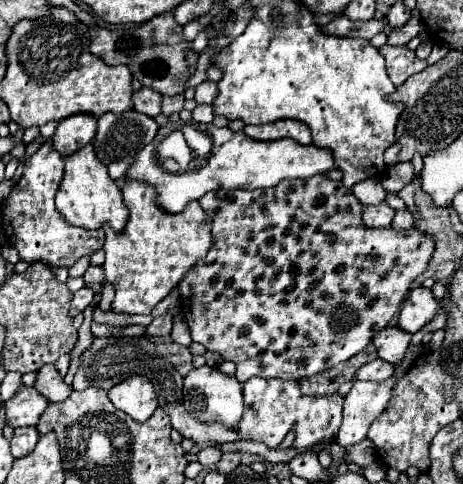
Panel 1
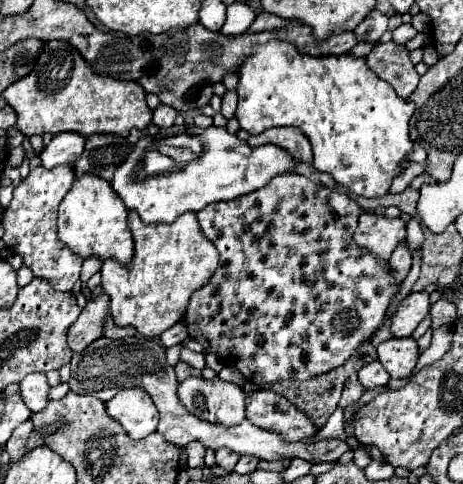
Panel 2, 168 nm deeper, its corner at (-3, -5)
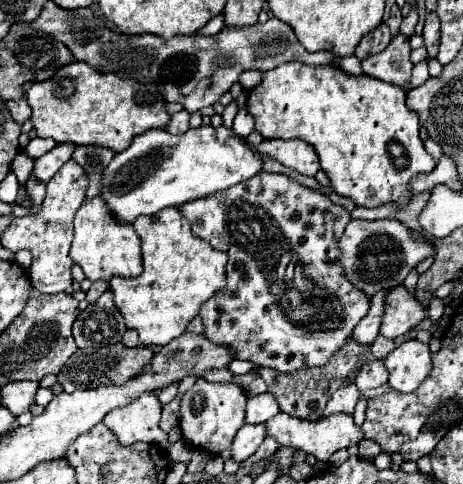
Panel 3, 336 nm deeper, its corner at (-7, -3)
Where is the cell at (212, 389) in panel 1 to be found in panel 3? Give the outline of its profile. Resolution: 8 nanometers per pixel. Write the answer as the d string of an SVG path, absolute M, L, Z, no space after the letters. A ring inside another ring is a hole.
M196 379L192 389L188 389L180 401L180 427L184 439L212 455L230 449L236 431L244 425L246 399L244 389L236 383L208 383L204 379Z

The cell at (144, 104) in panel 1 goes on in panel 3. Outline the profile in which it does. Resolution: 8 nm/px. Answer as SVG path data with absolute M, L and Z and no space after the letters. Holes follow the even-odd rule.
M180 111L180 113L174 113L170 117L170 123L164 127L168 133L184 133L188 131L188 119L190 119L190 113L188 111Z

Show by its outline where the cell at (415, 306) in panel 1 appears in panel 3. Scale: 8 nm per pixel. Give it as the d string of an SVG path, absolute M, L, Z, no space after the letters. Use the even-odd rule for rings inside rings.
M398 285L386 297L386 311L382 317L380 333L388 339L396 339L420 325L424 317L426 311L422 303L404 285Z

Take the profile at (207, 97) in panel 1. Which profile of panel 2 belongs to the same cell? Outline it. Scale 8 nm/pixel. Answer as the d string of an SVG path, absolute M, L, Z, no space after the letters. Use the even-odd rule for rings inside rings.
M230 91L222 97L222 115L226 119L234 117L234 111L236 111L236 105L238 105L238 93L236 91Z

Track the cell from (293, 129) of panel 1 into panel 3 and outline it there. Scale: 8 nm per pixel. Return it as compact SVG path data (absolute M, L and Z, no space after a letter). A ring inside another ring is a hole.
M264 139L256 147L256 151L278 159L282 165L302 175L316 175L316 171L320 169L316 151L310 143L304 143L300 139Z

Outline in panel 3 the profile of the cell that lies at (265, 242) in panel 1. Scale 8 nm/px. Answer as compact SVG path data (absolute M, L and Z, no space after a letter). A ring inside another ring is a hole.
M262 171L248 179L248 183L238 183L228 191L184 203L180 211L190 221L194 235L206 239L214 249L228 253L226 287L200 309L204 337L212 343L230 347L234 359L280 373L294 373L298 369L328 365L352 339L354 327L370 309L370 297L354 289L344 271L340 271L338 241L350 223L350 213L342 205L332 203L328 195L308 189L282 173Z

